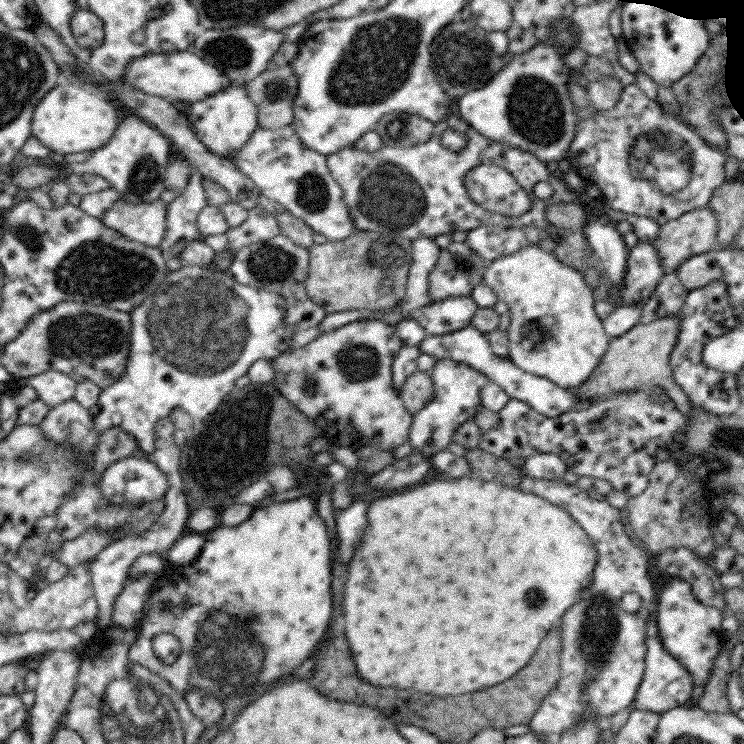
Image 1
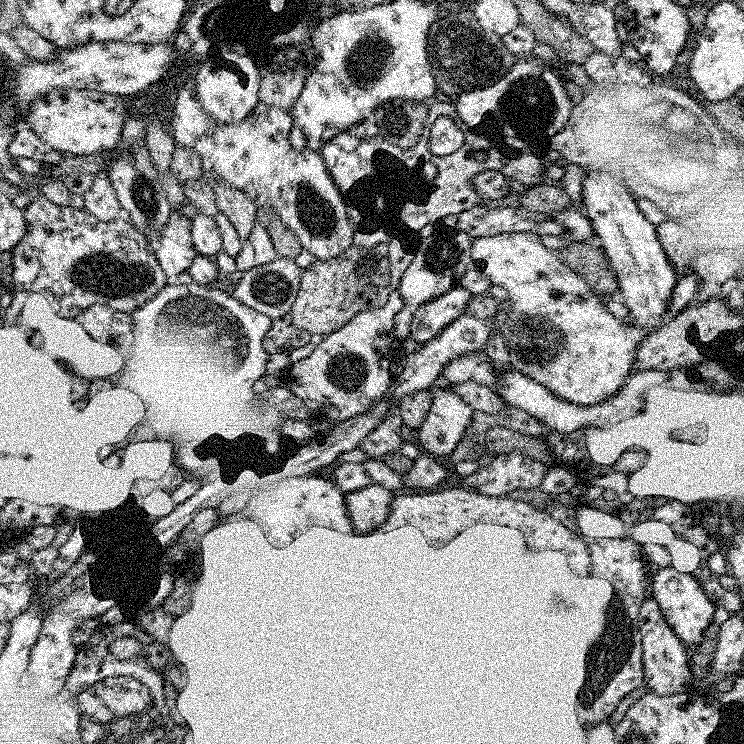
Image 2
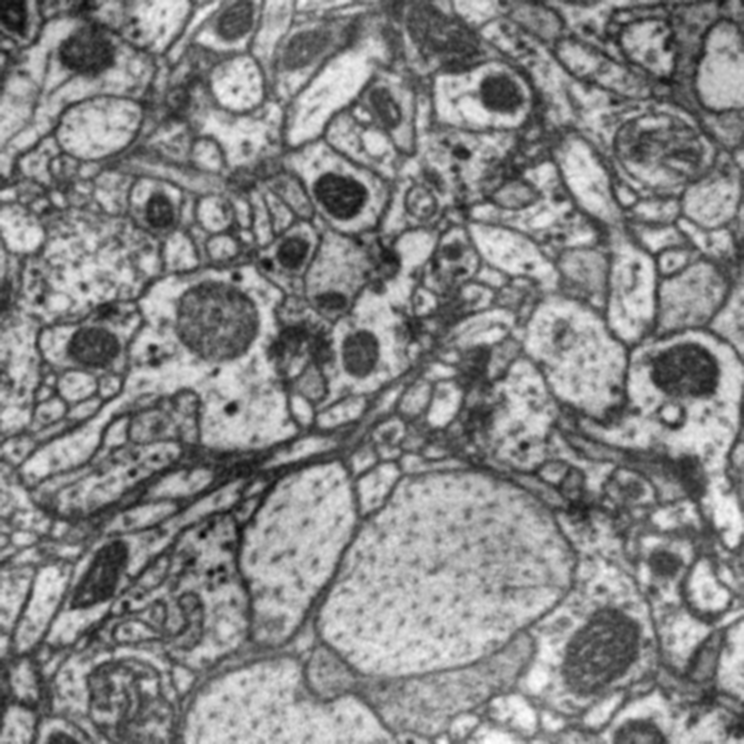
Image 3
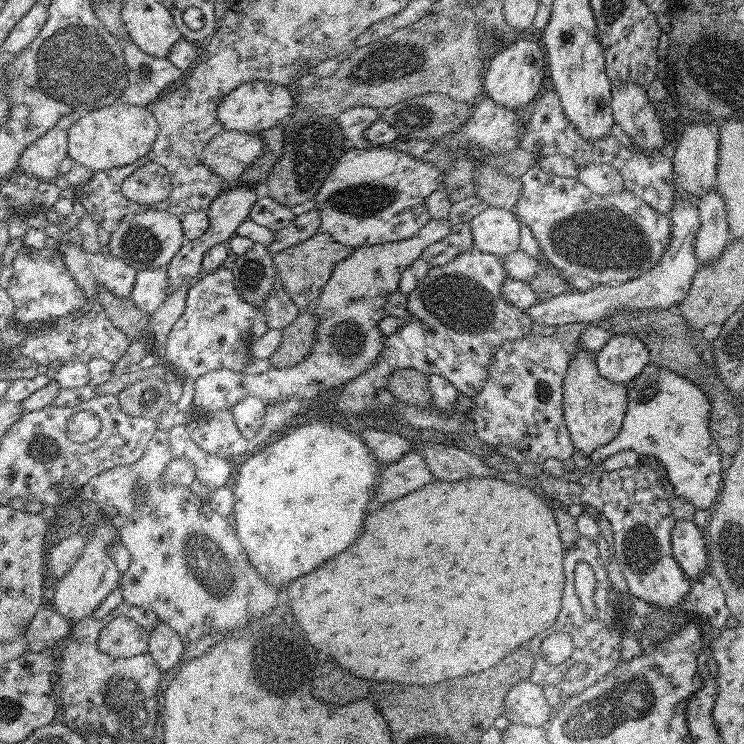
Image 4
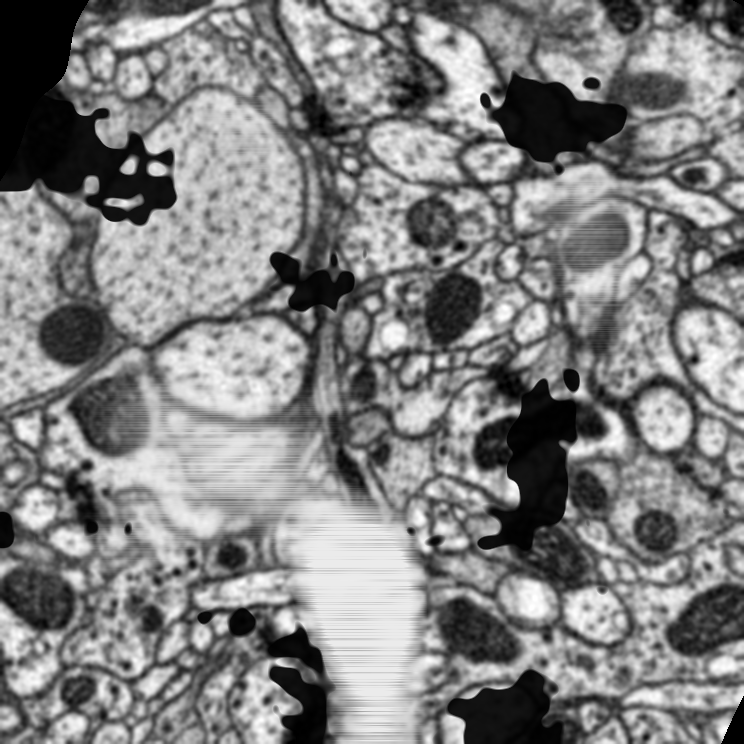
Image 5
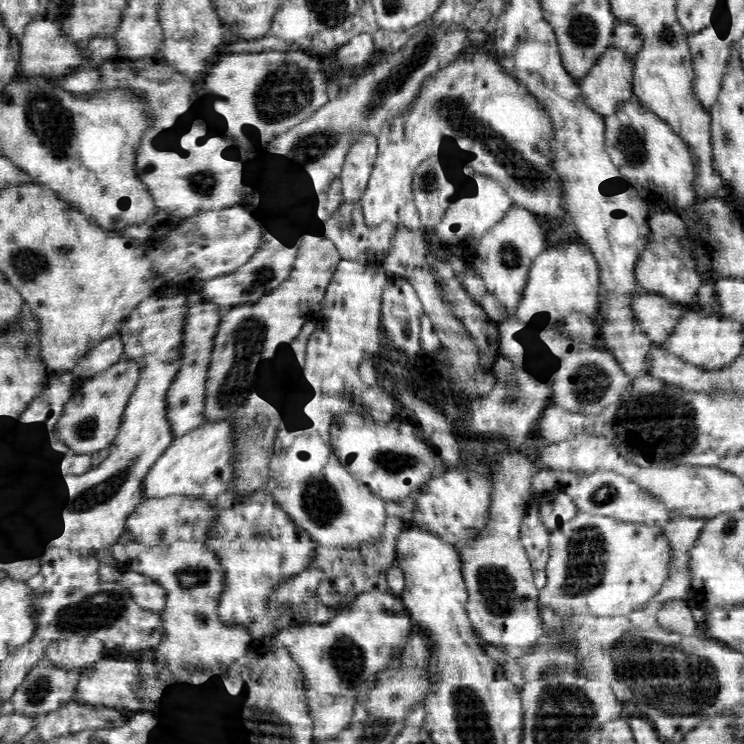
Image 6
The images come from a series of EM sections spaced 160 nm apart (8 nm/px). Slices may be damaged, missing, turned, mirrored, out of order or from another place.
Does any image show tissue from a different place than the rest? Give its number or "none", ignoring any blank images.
6

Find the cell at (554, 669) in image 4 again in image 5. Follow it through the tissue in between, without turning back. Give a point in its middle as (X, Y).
(199, 54)

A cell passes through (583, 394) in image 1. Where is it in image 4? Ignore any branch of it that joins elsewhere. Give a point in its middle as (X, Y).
(718, 291)

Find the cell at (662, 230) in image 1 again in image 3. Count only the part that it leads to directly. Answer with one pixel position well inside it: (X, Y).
(711, 203)

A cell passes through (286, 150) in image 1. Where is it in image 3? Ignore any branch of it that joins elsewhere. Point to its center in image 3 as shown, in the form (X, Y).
(349, 199)

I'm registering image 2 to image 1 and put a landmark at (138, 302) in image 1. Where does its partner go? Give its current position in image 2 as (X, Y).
(146, 309)

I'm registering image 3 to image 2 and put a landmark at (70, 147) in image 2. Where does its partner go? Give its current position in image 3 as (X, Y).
(84, 151)

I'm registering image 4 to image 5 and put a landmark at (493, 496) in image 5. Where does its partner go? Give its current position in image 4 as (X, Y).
(334, 184)

